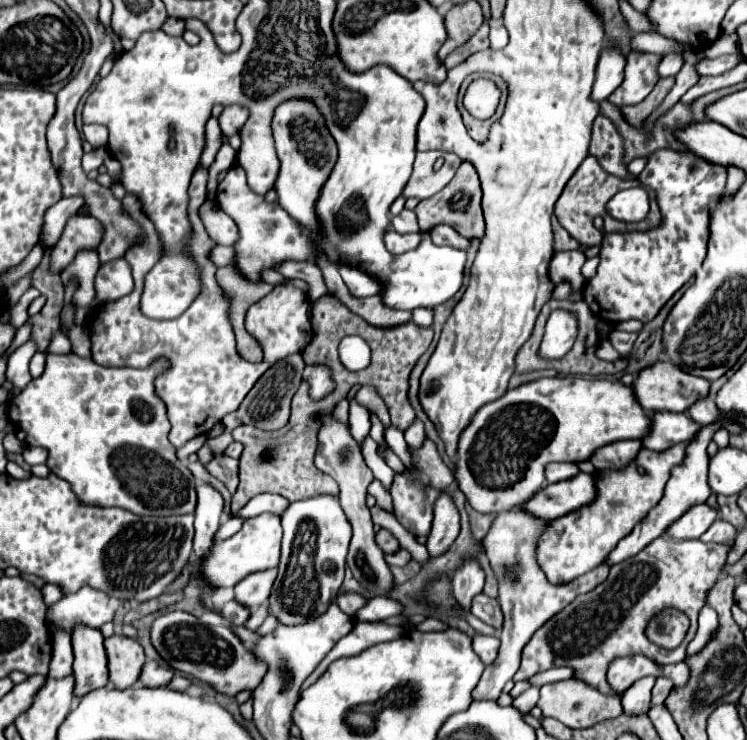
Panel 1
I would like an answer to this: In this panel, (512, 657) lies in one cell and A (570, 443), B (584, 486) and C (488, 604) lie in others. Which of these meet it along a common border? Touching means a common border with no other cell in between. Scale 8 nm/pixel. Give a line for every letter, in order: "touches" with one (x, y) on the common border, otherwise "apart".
A: touches (509, 509)
B: touches (533, 515)
C: touches (502, 613)

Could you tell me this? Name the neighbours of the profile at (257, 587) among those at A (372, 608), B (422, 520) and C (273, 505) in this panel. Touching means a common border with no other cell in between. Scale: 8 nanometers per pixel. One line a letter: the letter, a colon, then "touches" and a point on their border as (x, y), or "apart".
A: apart
B: apart
C: apart

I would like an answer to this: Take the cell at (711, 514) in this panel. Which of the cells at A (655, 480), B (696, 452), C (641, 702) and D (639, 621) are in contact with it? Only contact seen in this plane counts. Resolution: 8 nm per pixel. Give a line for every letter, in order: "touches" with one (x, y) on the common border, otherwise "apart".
A: apart
B: touches (682, 515)
C: apart
D: touches (681, 539)

